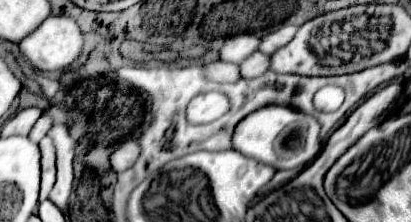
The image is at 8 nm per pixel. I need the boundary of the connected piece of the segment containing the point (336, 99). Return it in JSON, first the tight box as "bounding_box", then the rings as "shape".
{"bounding_box":[314,86,344,112],"shape":[[[324,86],[314,96],[314,108],[320,112],[332,112],[344,102],[344,90],[338,86]]]}

